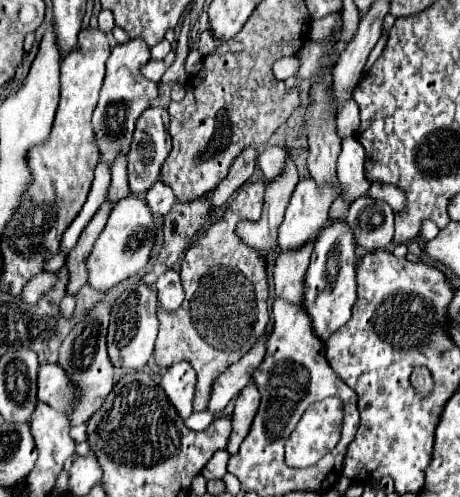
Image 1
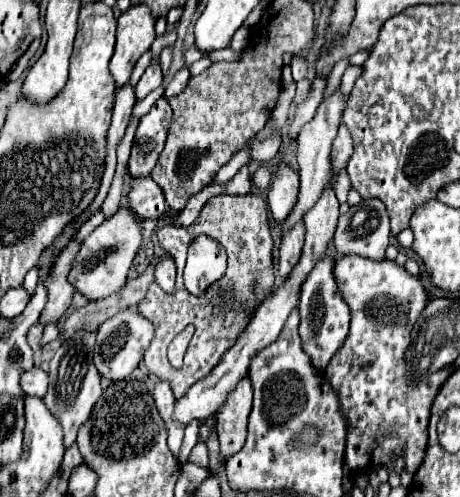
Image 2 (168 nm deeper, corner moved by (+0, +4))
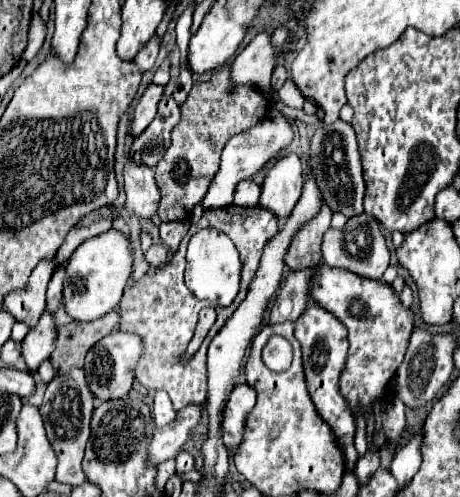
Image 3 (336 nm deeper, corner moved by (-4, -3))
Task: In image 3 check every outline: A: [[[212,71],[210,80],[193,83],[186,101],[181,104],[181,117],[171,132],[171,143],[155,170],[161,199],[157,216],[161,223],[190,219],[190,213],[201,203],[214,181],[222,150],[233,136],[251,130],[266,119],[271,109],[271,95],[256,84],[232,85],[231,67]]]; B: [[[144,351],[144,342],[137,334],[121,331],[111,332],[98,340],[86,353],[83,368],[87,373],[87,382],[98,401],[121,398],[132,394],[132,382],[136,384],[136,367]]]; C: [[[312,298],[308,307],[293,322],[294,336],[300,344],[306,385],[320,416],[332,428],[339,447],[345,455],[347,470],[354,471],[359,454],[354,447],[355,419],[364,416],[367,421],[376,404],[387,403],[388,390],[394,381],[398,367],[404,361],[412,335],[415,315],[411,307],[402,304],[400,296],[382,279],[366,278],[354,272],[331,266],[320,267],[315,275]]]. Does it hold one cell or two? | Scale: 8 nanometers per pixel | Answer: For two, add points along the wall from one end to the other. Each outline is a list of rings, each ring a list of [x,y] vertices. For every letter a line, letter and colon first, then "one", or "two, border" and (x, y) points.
A: one
B: one
C: two, border (313, 301), (331, 311), (346, 329), (348, 349), (338, 376), (338, 389), (355, 418)

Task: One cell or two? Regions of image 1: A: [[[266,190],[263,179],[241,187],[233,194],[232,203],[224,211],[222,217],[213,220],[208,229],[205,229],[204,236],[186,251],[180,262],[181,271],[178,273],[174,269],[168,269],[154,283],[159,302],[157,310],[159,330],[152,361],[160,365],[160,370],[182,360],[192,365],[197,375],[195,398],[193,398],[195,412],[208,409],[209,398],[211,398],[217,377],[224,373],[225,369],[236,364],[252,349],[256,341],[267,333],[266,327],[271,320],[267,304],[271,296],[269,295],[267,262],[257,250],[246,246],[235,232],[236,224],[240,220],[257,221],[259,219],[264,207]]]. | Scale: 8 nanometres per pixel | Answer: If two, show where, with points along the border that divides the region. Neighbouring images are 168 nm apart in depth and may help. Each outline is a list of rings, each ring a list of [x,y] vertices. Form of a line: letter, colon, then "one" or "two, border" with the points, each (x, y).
A: two, border (179, 273), (184, 292), (181, 304), (174, 313), (168, 313), (161, 307), (159, 308)

